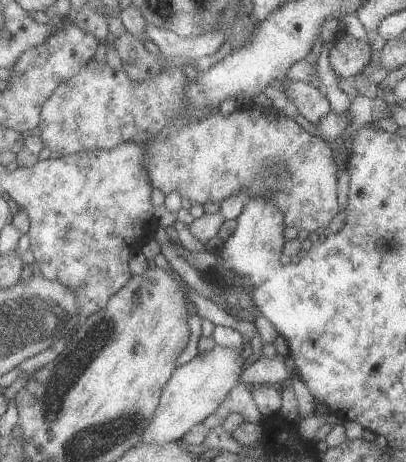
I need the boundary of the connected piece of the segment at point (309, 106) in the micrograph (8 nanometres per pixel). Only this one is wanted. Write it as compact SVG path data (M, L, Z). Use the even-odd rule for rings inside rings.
M287 79L282 82L282 86L282 92L308 122L316 125L330 112L329 103L322 89L313 88L304 81L288 81Z

